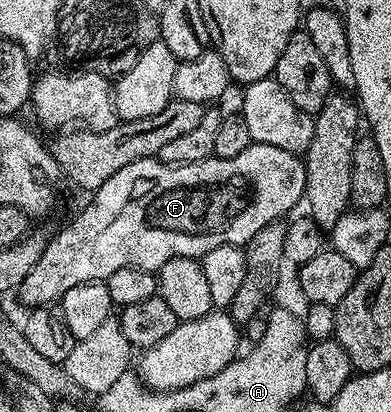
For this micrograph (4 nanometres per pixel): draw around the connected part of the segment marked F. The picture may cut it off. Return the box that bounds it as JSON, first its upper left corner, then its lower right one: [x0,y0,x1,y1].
[19,143,305,307]

